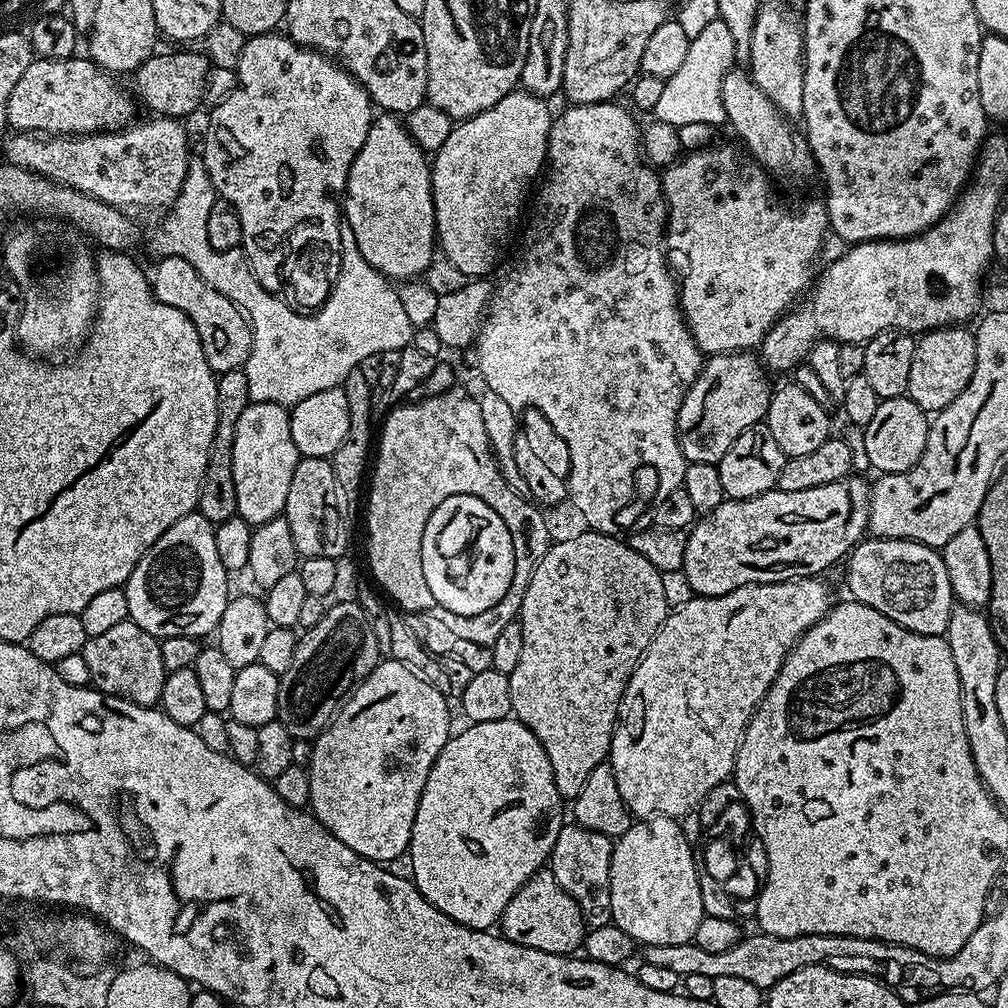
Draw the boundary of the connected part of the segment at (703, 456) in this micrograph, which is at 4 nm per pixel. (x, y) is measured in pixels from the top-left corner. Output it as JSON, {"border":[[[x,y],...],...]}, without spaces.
{"border":[[[751,351],[717,352],[705,359],[698,378],[689,386],[687,394],[682,398],[676,419],[676,437],[680,439],[680,449],[688,464],[706,462],[719,465],[726,450],[730,450],[730,446],[738,442],[741,434],[757,427],[767,417],[770,398],[774,391],[774,384],[768,379],[770,376],[763,363]]]}

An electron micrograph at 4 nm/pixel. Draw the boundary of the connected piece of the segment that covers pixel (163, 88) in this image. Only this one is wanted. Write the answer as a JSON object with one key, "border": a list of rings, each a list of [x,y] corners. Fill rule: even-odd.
{"border":[[[168,52],[165,56],[153,54],[134,73],[136,79],[135,95],[139,103],[149,108],[149,113],[156,116],[170,116],[173,118],[185,118],[196,107],[201,107],[210,65],[203,52]],[[144,103],[144,104],[143,104]]]}

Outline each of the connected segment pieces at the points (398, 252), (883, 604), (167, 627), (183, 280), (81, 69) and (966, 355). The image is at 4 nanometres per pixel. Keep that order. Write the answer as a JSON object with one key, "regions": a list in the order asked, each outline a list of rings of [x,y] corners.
{"regions":[[[[380,114],[373,119],[366,142],[362,142],[362,150],[358,150],[358,158],[354,158],[350,166],[342,197],[342,216],[347,228],[354,234],[354,242],[358,242],[362,258],[366,258],[374,270],[393,282],[408,280],[411,276],[423,277],[438,248],[432,169],[426,152],[412,140],[405,121],[399,115]]],[[[865,538],[848,553],[847,564],[844,580],[851,599],[878,610],[878,614],[886,614],[886,618],[911,632],[927,636],[947,633],[954,597],[944,557],[937,549],[913,540]]],[[[198,510],[178,518],[178,522],[174,522],[174,526],[170,526],[170,530],[166,530],[166,534],[162,534],[162,538],[154,542],[154,546],[150,546],[150,550],[140,559],[138,566],[134,566],[127,584],[123,585],[128,603],[128,619],[157,638],[211,637],[216,627],[220,625],[220,619],[230,599],[230,591],[228,592],[230,573],[218,559],[218,545],[214,542],[215,533],[214,525]]],[[[160,256],[157,261],[156,269],[150,272],[152,293],[158,302],[166,302],[166,306],[182,310],[182,314],[194,322],[194,330],[198,330],[198,338],[202,342],[202,354],[206,354],[206,362],[212,371],[219,374],[243,369],[252,349],[252,326],[239,306],[208,285],[185,258]]],[[[41,58],[33,59],[30,66],[26,66],[26,74],[22,74],[22,78],[18,78],[18,83],[14,85],[14,91],[10,94],[10,102],[6,102],[6,118],[8,119],[9,129],[18,132],[30,132],[33,134],[43,134],[50,136],[88,136],[91,132],[116,132],[120,128],[127,128],[129,124],[137,119],[136,108],[137,101],[134,99],[131,91],[123,92],[115,75],[99,68],[97,64],[90,58],[73,58],[70,60],[46,60]]],[[[953,326],[935,328],[933,332],[925,332],[916,341],[914,363],[910,366],[910,382],[906,393],[909,400],[919,406],[925,414],[940,412],[970,382],[976,365],[976,338],[971,327]]]]}

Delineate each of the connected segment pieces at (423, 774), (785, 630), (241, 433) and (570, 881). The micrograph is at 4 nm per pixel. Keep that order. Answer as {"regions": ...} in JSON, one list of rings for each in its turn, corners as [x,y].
{"regions":[[[[381,659],[375,670],[360,681],[351,695],[345,699],[332,723],[319,736],[315,737],[313,760],[307,767],[310,778],[310,811],[322,826],[326,826],[326,830],[330,830],[330,834],[334,834],[334,838],[338,838],[338,842],[346,842],[346,846],[350,846],[350,850],[354,850],[362,858],[377,862],[392,862],[388,860],[396,860],[399,856],[403,857],[407,853],[414,826],[414,814],[418,810],[418,802],[422,798],[426,778],[430,778],[430,770],[434,766],[438,754],[442,754],[448,737],[453,731],[452,720],[448,717],[448,699],[449,697],[445,693],[439,692],[437,688],[430,686],[430,682],[426,682],[415,676],[410,670],[406,670],[406,666],[402,666],[396,660]]],[[[801,578],[769,584],[738,586],[738,590],[730,590],[730,594],[721,596],[693,595],[692,600],[686,601],[681,608],[673,607],[669,611],[668,617],[662,622],[658,634],[654,634],[650,646],[644,651],[644,657],[638,662],[622,694],[622,702],[616,715],[616,729],[612,735],[610,763],[614,770],[614,778],[618,778],[618,794],[622,794],[622,802],[626,802],[633,817],[647,818],[655,814],[683,818],[687,812],[699,809],[702,798],[706,798],[706,794],[710,794],[714,786],[718,786],[733,775],[736,755],[740,749],[744,731],[756,712],[756,707],[760,705],[762,698],[766,698],[774,678],[778,678],[778,670],[782,670],[792,647],[804,637],[806,630],[810,630],[810,626],[814,626],[827,614],[834,603],[834,597],[828,593],[828,588],[822,581],[823,579],[820,578]]],[[[249,402],[246,410],[242,410],[238,418],[238,426],[234,426],[232,465],[234,466],[236,515],[253,526],[265,524],[275,516],[281,515],[286,506],[286,493],[290,490],[291,480],[294,479],[294,470],[301,458],[298,446],[294,446],[294,434],[290,434],[289,409],[283,404],[274,402]]],[[[575,822],[565,823],[564,829],[558,834],[558,842],[554,842],[554,850],[550,857],[550,870],[558,886],[562,886],[562,890],[566,890],[570,898],[574,898],[588,928],[612,923],[610,862],[613,843],[613,837],[598,834]]]]}

